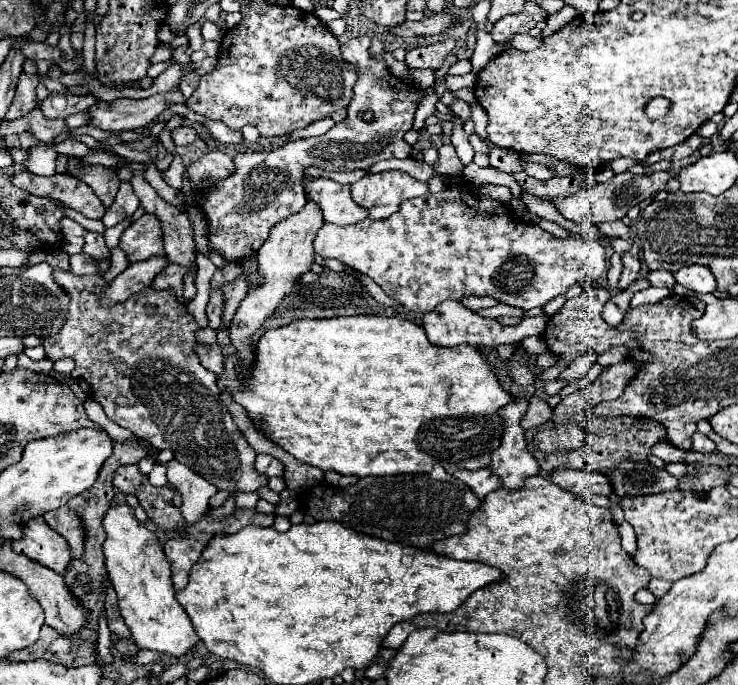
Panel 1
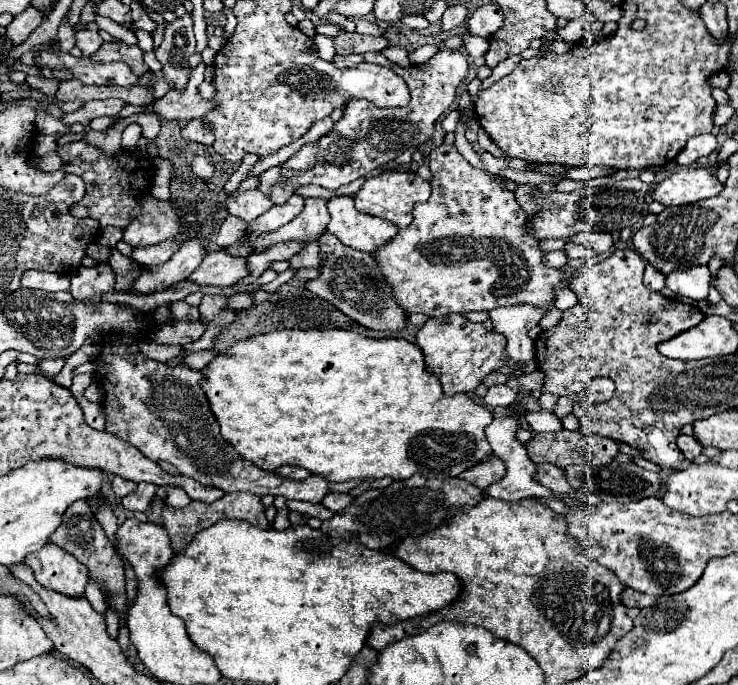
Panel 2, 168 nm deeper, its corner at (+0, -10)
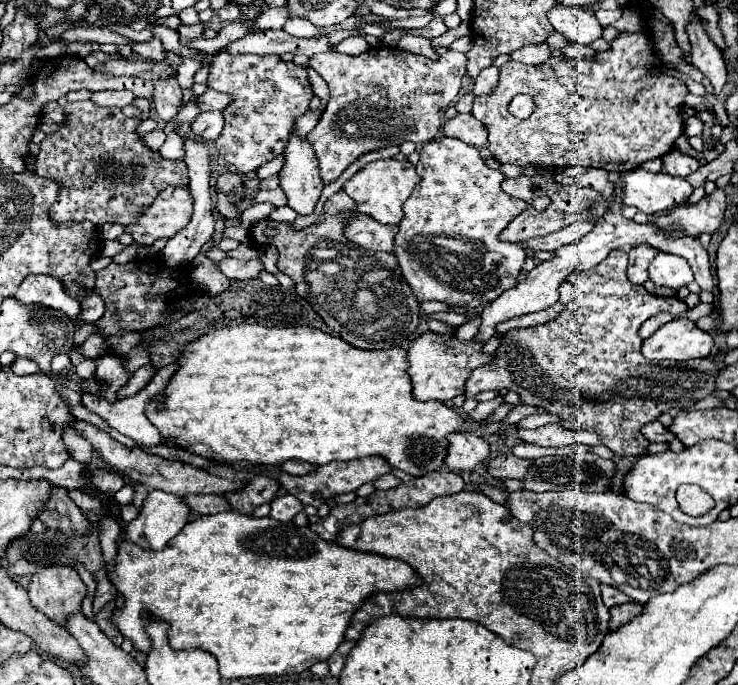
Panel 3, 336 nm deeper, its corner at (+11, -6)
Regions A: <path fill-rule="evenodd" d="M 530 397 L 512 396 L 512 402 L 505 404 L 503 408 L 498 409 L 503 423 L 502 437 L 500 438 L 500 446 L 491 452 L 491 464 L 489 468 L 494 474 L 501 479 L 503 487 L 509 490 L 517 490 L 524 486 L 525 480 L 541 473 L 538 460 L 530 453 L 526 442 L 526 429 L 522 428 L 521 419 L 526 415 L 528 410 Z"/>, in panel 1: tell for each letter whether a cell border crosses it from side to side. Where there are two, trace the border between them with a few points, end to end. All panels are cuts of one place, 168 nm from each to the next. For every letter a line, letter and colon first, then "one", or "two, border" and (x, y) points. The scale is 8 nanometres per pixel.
A: one

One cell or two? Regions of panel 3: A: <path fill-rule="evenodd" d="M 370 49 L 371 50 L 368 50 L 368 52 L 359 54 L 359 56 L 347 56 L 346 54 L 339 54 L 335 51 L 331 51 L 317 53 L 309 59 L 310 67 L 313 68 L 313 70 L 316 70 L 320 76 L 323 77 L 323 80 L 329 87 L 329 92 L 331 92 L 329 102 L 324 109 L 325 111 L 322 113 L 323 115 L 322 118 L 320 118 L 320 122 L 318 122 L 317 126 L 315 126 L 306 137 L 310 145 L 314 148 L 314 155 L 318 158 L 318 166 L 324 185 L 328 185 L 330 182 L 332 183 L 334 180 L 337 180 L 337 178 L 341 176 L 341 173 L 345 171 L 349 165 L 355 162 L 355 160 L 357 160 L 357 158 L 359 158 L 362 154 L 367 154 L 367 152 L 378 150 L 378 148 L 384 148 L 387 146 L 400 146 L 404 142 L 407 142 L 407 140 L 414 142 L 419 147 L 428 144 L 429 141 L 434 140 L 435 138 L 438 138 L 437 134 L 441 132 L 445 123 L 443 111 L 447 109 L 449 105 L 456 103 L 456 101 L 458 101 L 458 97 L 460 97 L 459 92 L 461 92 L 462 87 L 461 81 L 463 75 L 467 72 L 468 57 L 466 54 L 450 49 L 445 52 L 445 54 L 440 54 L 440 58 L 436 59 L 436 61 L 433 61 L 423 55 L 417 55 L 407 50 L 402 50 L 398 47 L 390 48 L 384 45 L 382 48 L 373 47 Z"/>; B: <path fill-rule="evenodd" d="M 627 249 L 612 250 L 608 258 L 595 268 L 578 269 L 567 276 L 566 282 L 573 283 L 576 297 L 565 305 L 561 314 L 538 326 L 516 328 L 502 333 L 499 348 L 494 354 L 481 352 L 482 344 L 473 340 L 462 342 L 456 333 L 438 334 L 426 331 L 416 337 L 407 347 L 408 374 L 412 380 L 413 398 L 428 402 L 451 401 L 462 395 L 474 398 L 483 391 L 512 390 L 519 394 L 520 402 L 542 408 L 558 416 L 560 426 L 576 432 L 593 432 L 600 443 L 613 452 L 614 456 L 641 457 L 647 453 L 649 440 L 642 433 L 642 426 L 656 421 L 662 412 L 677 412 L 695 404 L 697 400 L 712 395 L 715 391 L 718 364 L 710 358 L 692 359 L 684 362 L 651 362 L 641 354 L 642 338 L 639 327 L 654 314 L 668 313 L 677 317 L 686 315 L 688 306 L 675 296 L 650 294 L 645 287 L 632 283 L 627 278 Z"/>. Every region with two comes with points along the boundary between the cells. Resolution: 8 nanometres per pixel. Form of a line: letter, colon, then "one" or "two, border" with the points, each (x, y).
A: one
B: two, border (495, 354), (493, 360), (485, 365), (475, 367), (470, 372), (464, 384), (464, 392)

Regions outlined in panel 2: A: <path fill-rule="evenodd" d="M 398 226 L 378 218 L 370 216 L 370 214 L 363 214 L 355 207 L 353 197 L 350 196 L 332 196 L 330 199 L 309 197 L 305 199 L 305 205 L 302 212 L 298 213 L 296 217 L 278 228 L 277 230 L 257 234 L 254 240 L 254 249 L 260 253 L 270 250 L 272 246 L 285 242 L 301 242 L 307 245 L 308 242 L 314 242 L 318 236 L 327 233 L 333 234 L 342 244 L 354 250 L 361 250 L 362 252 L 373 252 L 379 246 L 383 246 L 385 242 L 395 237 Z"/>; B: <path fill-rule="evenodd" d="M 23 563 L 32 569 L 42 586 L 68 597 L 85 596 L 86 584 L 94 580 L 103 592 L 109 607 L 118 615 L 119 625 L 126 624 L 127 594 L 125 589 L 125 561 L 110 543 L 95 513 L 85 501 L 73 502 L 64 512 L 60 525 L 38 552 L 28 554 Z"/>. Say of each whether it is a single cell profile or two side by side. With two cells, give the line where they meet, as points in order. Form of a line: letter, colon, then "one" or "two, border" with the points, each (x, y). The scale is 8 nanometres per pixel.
A: two, border (327, 199), (326, 208), (330, 217), (325, 227), (326, 229)
B: two, border (49, 541), (71, 553), (87, 569), (89, 579)

